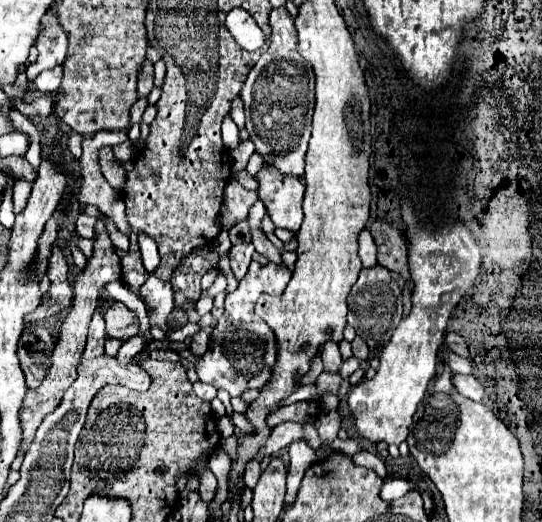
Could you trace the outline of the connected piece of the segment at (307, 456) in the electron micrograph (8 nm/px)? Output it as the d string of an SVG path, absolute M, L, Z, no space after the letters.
M296 441L288 447L290 451L290 471L288 471L288 491L286 491L286 505L292 505L296 493L298 493L298 487L300 487L300 481L304 477L304 471L316 461L316 453L314 449L310 449L304 441Z

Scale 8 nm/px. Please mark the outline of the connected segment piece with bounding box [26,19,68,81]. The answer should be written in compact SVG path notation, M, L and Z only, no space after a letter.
M42 19L40 27L42 27L40 37L36 41L40 55L38 55L38 61L28 65L26 69L26 75L30 81L34 81L40 71L60 65L66 59L66 51L68 51L68 37L56 21Z

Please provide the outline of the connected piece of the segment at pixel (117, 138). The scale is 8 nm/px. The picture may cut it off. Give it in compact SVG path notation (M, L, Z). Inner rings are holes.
M98 131L82 139L82 157L80 157L82 183L76 193L76 199L82 205L96 205L104 215L116 221L116 225L124 235L128 235L122 197L118 195L118 191L114 191L108 185L98 165L98 151L102 147L110 143L124 143L124 141L128 141L126 131Z

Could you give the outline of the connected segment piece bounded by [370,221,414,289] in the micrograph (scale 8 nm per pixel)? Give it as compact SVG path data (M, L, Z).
M376 221L372 225L370 233L378 247L378 265L400 273L406 279L408 287L414 289L410 271L408 271L408 251L402 241L402 235L396 229L392 229L390 225L386 225L384 221Z

